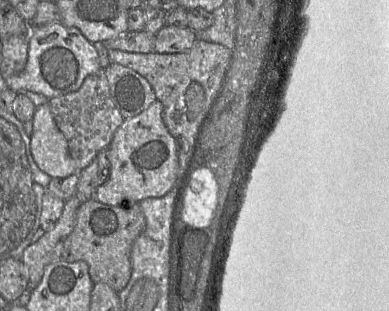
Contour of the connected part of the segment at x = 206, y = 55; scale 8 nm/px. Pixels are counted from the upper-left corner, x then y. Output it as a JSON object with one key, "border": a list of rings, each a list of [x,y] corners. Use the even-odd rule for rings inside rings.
{"border":[[[197,39],[191,49],[182,53],[131,53],[116,49],[108,50],[103,42],[95,42],[93,44],[98,53],[102,69],[106,68],[110,63],[117,63],[132,69],[144,77],[151,85],[156,100],[162,103],[164,124],[175,140],[179,178],[192,155],[201,125],[222,88],[232,59],[232,50],[220,44],[199,39]],[[193,82],[200,83],[203,87],[204,103],[197,117],[189,121],[186,117],[184,95],[187,87]]]}

